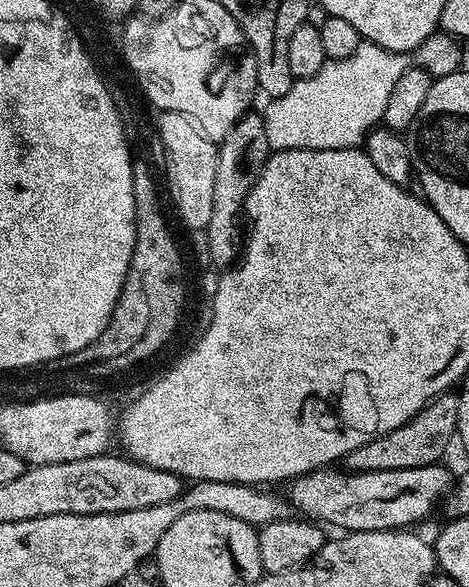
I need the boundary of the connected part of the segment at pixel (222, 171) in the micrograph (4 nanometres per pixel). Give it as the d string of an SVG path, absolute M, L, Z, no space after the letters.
M248 112L218 143L217 181L213 183L213 216L206 227L207 248L211 261L219 268L227 268L240 257L239 217L245 214L245 203L253 184L263 176L263 169L273 151L269 136L265 136L262 113Z

